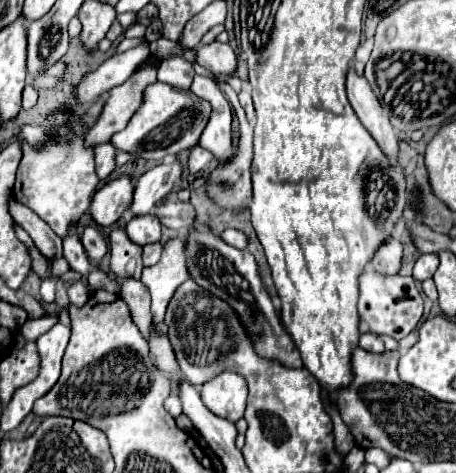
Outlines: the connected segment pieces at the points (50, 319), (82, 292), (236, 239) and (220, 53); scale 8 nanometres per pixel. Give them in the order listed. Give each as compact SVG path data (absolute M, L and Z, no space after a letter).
M46 315L42 319L28 319L22 325L22 335L26 337L26 341L36 341L36 337L40 337L44 331L48 331L56 321L58 321L56 315Z
M71 285L67 288L71 304L81 307L88 300L87 290L84 285Z
M226 229L222 235L220 235L228 245L236 247L236 249L244 249L246 247L246 235L242 231L236 231L236 229Z
M218 41L210 45L202 45L196 51L196 61L204 69L218 73L218 75L232 75L238 65L234 49L228 43L218 43Z

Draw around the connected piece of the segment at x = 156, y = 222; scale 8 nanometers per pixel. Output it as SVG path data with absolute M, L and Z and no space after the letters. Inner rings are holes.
M154 213L134 215L126 223L126 233L128 237L132 237L132 241L140 243L142 247L148 243L156 243L160 241L160 219L154 217Z

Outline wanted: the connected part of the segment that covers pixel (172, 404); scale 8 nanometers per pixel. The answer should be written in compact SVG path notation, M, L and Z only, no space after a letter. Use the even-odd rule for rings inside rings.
M172 394L164 402L164 407L174 418L178 417L182 413L182 405L180 398L177 394Z

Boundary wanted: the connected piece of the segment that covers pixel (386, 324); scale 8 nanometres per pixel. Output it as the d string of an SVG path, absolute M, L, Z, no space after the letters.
M366 267L360 273L360 297L358 297L358 315L372 333L386 333L396 341L406 337L418 325L422 317L422 297L416 289L412 277L402 275L384 275Z

